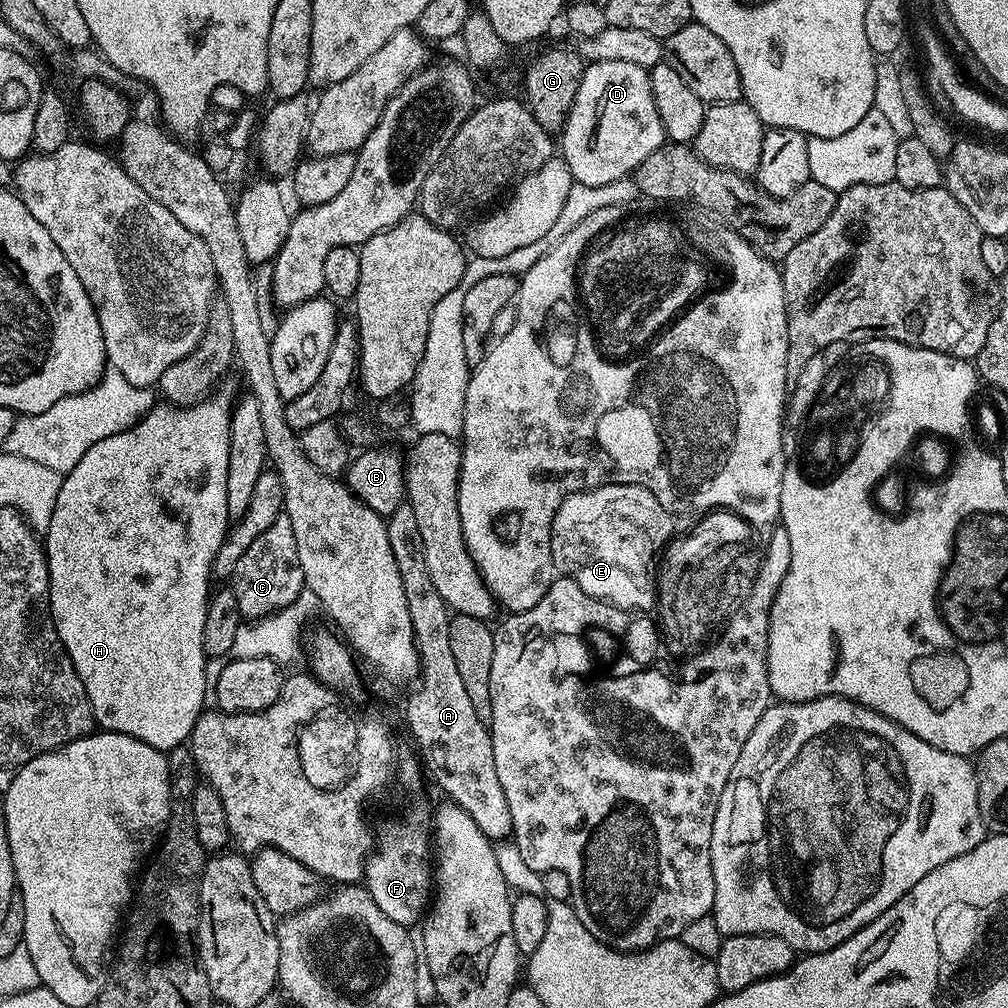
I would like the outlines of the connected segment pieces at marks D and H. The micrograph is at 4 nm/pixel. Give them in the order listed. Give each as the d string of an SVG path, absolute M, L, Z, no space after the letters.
M591 61L585 67L578 94L574 94L574 106L570 106L570 114L566 118L562 135L558 140L558 148L566 166L570 166L570 174L577 184L586 186L603 186L606 182L618 182L631 177L654 150L658 150L666 142L662 118L658 118L658 106L654 106L654 90L650 90L649 69L634 66L634 62Z
M224 392L218 393L217 396L215 394L209 395L207 398L199 400L196 404L189 404L187 406L177 406L167 402L160 402L153 406L134 427L127 428L125 432L119 432L110 438L102 438L102 442L94 442L94 446L90 446L90 450L86 450L86 454L82 454L82 459L79 460L78 466L74 466L74 470L70 470L64 476L62 486L58 490L58 499L54 501L54 514L50 514L50 526L42 540L44 553L48 559L48 609L52 611L52 621L56 627L58 638L62 642L66 654L70 654L70 662L74 662L74 670L78 670L78 678L82 678L82 686L86 686L86 698L90 698L92 717L103 731L133 736L136 740L146 742L146 746L154 746L157 750L165 754L171 748L177 748L179 744L185 743L191 737L194 726L196 725L196 719L199 718L200 713L205 711L206 708L204 695L207 692L209 695L210 692L210 677L204 654L204 627L206 626L206 610L208 609L210 599L210 587L208 588L208 583L214 580L214 573L212 571L214 558L218 554L218 546L222 546L224 535L227 534L230 527L230 517L228 507L226 506L226 466L230 466L230 426L233 407L233 397L228 397Z

